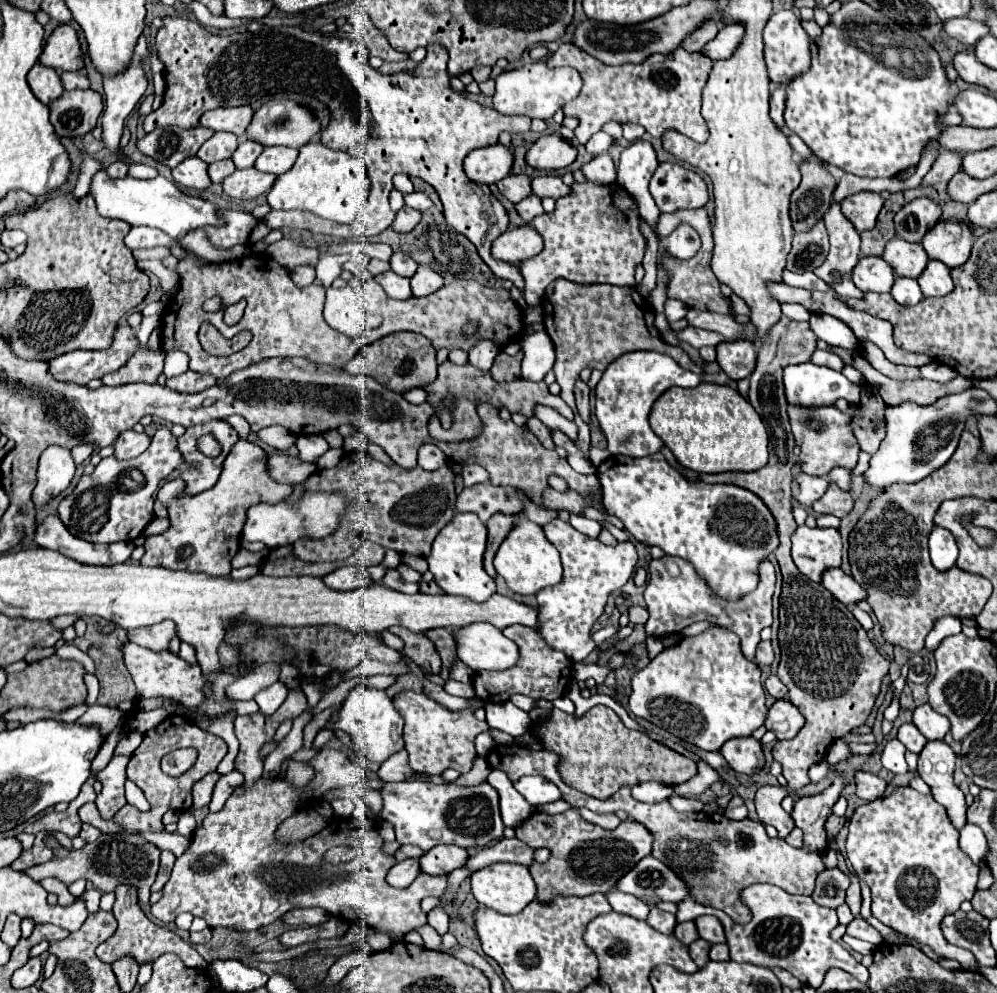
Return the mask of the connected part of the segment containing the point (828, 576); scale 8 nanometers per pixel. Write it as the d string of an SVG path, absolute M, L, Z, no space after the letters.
M832 568L822 574L822 586L830 590L842 604L856 604L864 598L864 588L842 568Z

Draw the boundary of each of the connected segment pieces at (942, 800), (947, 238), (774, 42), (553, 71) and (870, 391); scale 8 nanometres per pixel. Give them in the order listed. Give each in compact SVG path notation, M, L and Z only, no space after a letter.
M926 742L924 750L918 754L918 774L932 788L932 796L948 812L948 818L956 830L966 826L966 802L964 794L952 782L952 772L956 766L956 754L942 742Z
M940 220L922 240L922 246L932 260L940 260L950 268L964 264L972 248L972 232L968 226L960 226L960 236L950 232L952 222Z
M780 10L770 16L770 20L764 26L764 62L766 70L772 82L786 84L796 78L796 74L802 74L810 66L810 36L802 28L800 18L792 10Z
M532 62L522 68L506 70L496 78L496 94L492 98L494 110L504 116L522 114L528 118L552 118L566 102L576 98L582 88L582 78L574 68L548 68L544 62Z
M870 384L862 386L858 404L850 402L848 414L852 416L854 436L860 444L860 448L868 454L874 454L878 450L878 446L886 434L886 428L884 428L884 410L886 408L888 406L880 398L880 392Z

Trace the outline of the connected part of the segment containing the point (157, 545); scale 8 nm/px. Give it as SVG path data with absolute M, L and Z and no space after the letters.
M238 440L236 446L232 446L230 454L226 456L220 480L216 482L214 488L200 492L200 494L194 494L194 496L190 496L190 494L182 496L184 488L186 488L186 482L180 478L174 478L174 480L168 480L158 490L158 500L168 508L172 526L168 532L164 532L160 536L146 538L146 554L140 560L142 566L162 566L162 568L170 568L170 570L192 570L192 572L204 572L208 576L226 578L226 576L230 576L230 570L232 570L230 560L240 550L240 532L242 532L246 510L250 506L260 504L260 502L266 502L266 504L282 502L286 496L292 494L290 484L280 484L280 482L272 480L270 470L268 470L268 454L260 446L256 446L254 442L248 442L248 440Z

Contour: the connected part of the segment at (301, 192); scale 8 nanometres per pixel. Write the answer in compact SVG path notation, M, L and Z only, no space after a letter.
M308 142L300 148L296 164L268 192L272 210L308 210L320 218L350 224L366 206L370 180L366 166L346 152L336 152L322 142Z

